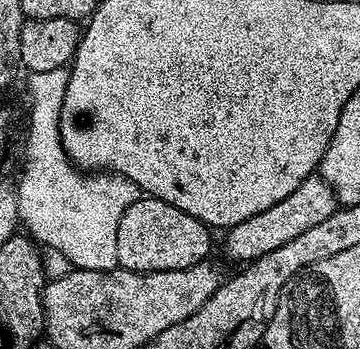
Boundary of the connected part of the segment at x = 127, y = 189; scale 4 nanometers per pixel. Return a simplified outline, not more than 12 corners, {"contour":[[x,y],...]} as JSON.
{"contour":[[67,68],[28,73],[16,181],[28,235],[72,267],[118,267],[133,181],[82,172],[59,120]]}

